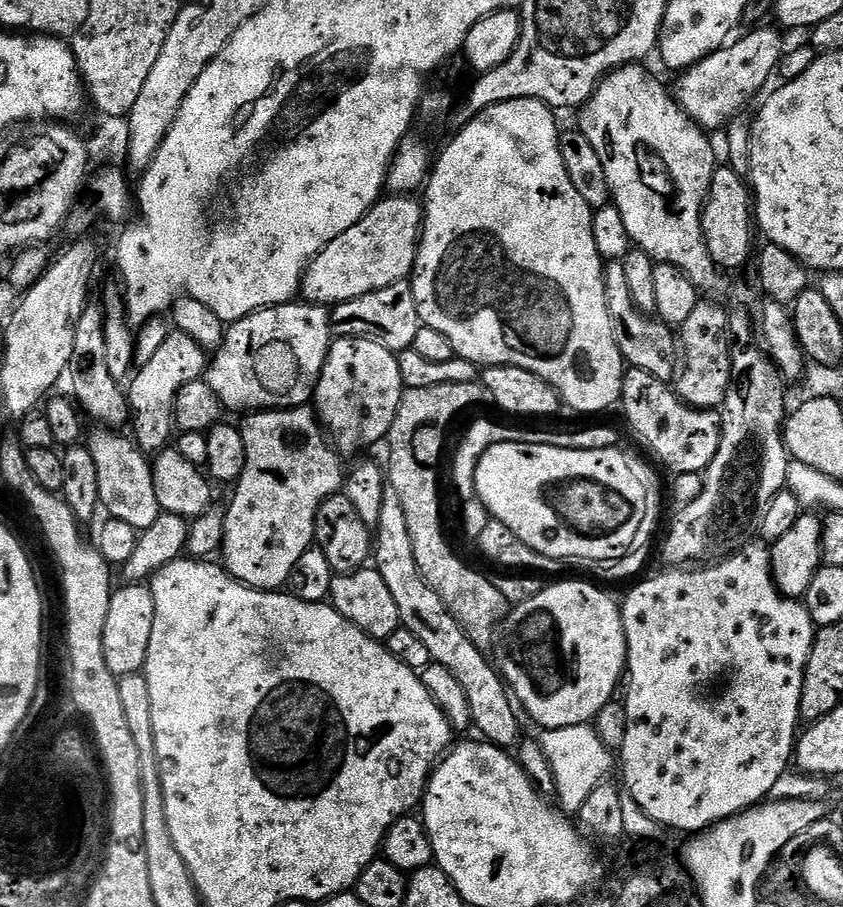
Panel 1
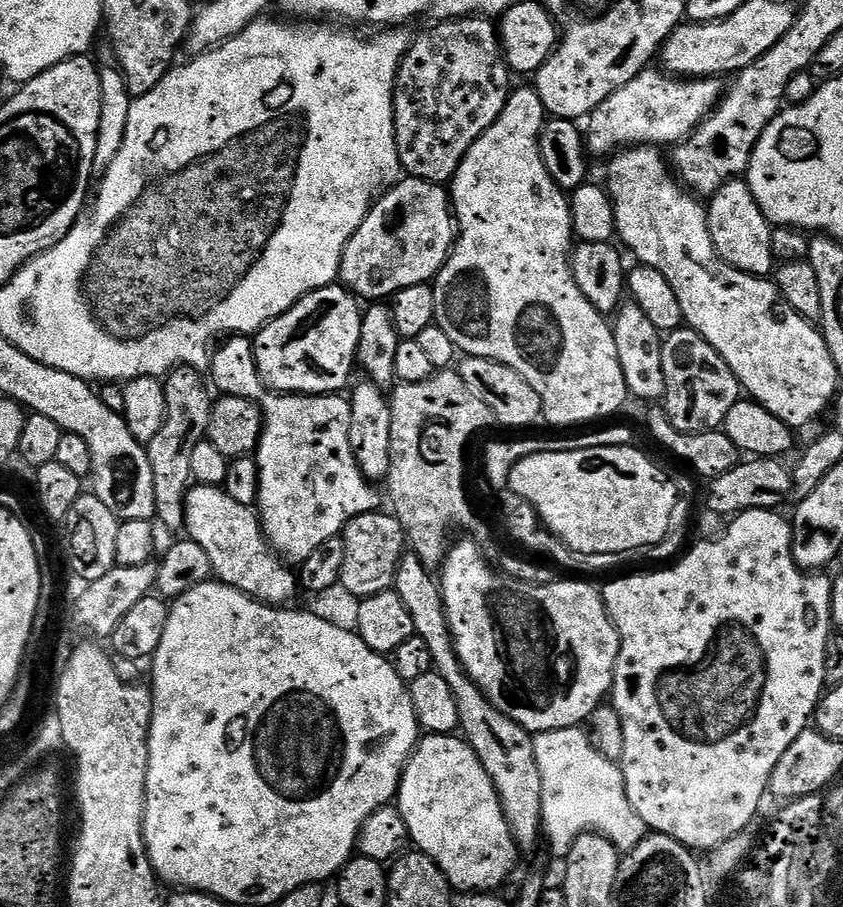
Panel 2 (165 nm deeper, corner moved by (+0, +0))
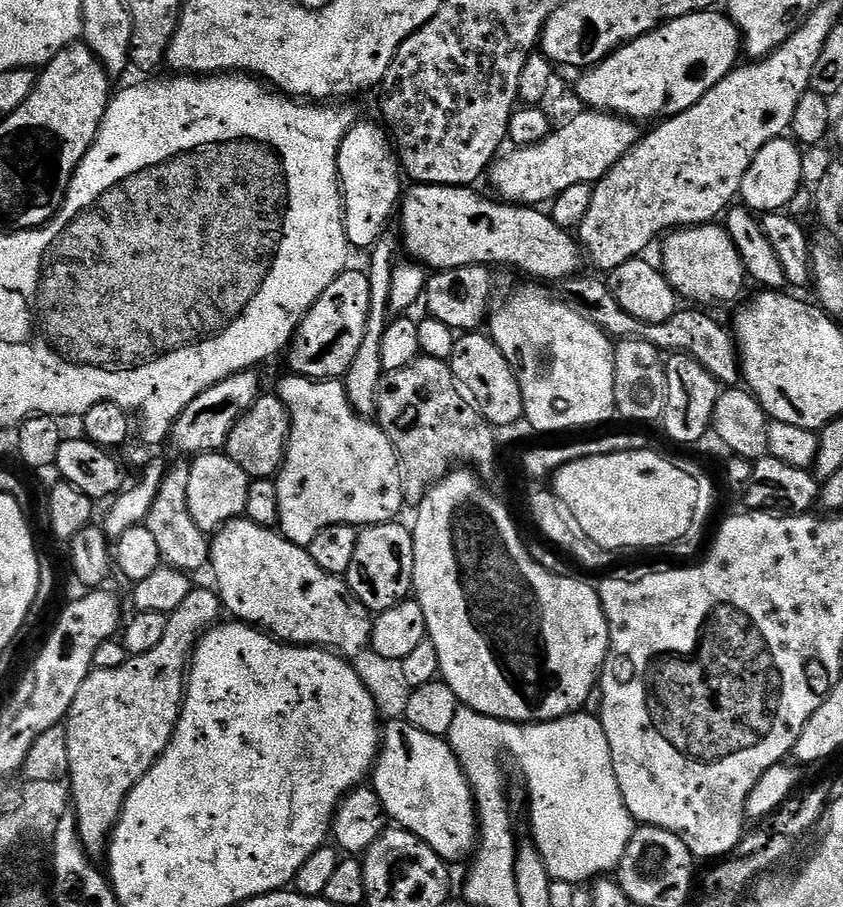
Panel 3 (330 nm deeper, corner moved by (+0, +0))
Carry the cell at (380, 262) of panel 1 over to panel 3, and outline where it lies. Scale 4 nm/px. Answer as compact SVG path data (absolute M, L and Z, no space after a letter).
M418 184L409 187L403 193L402 203L398 208L398 220L400 216L400 232L402 237L402 248L409 252L413 261L419 262L429 270L443 270L446 268L461 268L462 266L474 266L475 264L482 264L485 266L497 266L496 264L509 264L512 268L517 268L520 272L525 272L528 276L533 276L536 280L557 280L563 282L571 280L573 276L581 271L580 268L586 264L586 256L582 251L579 239L569 229L558 226L551 218L547 211L541 210L536 206L521 206L518 204L509 204L507 202L497 202L495 199L487 200L484 196L479 196L472 186L465 186L463 188L455 188L454 186L442 186L441 184Z

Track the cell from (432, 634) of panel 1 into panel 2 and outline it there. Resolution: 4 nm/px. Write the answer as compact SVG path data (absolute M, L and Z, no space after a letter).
M406 554L400 560L400 569L396 571L394 590L406 602L406 610L410 610L410 618L414 618L416 635L430 646L432 663L435 671L450 682L450 690L454 690L454 698L458 702L459 731L463 739L478 754L480 766L494 782L496 799L500 801L504 811L504 822L510 826L512 843L521 853L532 852L536 843L542 840L542 778L538 770L536 757L536 741L533 733L527 732L522 725L514 722L498 706L494 706L486 698L486 694L468 677L456 648L452 644L452 635L448 629L448 619L444 609L444 599L440 596L440 585L437 577L432 576L429 569L414 554Z

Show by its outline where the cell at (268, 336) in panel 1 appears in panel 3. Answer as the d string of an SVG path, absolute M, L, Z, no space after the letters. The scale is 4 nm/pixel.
M346 270L314 302L304 320L296 327L296 335L287 349L288 364L293 373L309 380L335 380L347 372L362 334L366 334L366 318L370 310L370 282L363 271Z

